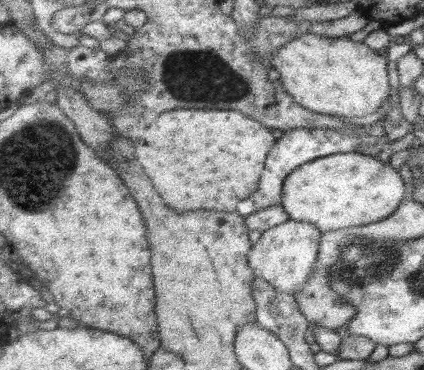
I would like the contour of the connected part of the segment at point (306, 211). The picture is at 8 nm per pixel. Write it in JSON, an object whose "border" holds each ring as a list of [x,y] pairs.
{"border":[[[338,153],[310,161],[286,179],[282,205],[292,220],[307,221],[324,233],[382,221],[397,211],[406,197],[402,175],[370,155]]]}

